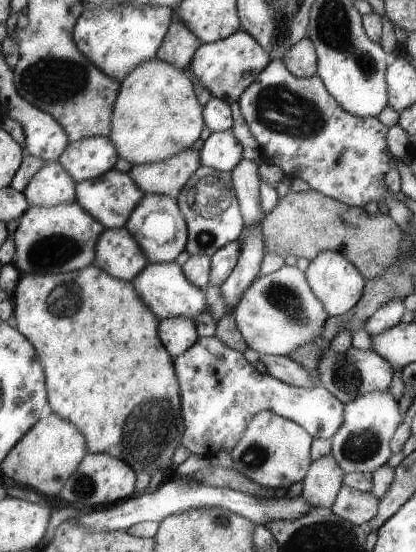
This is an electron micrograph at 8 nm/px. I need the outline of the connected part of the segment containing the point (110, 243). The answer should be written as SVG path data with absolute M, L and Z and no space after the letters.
M124 226L105 228L98 237L93 264L112 277L130 282L148 263L144 250Z

